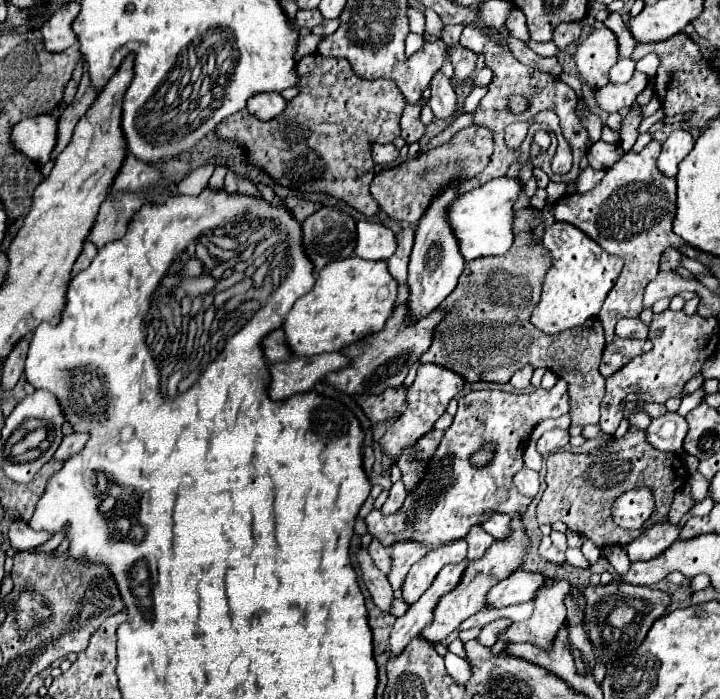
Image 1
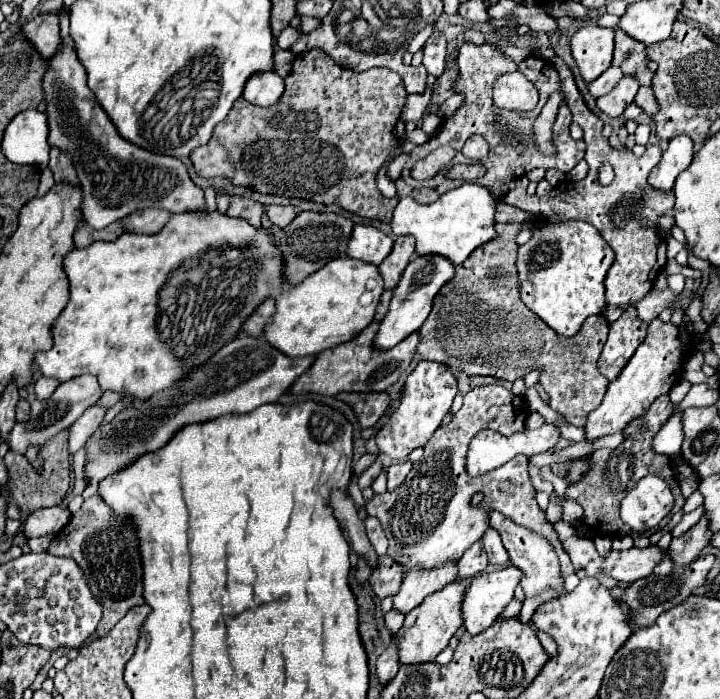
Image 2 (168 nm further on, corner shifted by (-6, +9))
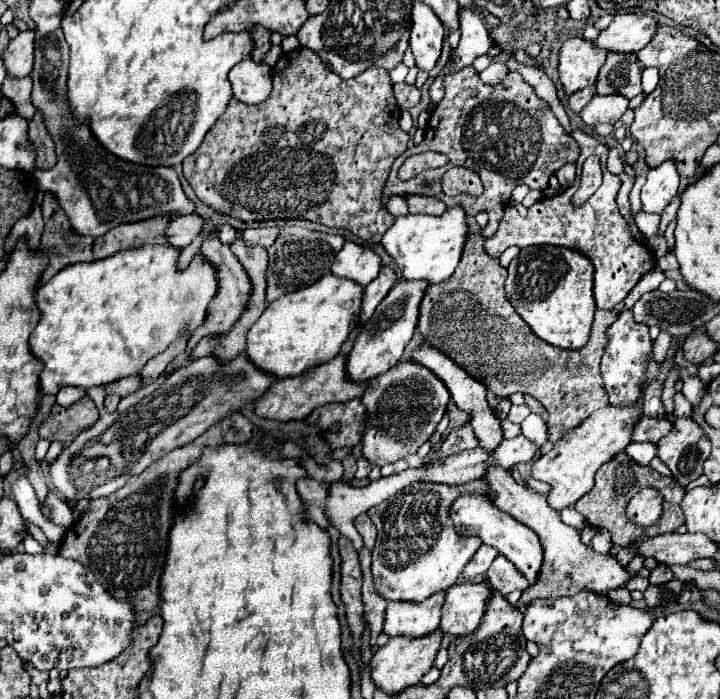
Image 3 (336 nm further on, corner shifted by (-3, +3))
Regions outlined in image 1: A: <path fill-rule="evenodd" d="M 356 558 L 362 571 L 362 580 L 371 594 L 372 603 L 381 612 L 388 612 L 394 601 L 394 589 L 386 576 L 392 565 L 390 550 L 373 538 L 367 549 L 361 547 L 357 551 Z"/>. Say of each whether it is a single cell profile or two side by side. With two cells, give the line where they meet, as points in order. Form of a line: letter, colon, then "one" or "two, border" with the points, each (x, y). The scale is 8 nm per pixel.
A: two, border (367, 549), (366, 551), (371, 560), (385, 574)

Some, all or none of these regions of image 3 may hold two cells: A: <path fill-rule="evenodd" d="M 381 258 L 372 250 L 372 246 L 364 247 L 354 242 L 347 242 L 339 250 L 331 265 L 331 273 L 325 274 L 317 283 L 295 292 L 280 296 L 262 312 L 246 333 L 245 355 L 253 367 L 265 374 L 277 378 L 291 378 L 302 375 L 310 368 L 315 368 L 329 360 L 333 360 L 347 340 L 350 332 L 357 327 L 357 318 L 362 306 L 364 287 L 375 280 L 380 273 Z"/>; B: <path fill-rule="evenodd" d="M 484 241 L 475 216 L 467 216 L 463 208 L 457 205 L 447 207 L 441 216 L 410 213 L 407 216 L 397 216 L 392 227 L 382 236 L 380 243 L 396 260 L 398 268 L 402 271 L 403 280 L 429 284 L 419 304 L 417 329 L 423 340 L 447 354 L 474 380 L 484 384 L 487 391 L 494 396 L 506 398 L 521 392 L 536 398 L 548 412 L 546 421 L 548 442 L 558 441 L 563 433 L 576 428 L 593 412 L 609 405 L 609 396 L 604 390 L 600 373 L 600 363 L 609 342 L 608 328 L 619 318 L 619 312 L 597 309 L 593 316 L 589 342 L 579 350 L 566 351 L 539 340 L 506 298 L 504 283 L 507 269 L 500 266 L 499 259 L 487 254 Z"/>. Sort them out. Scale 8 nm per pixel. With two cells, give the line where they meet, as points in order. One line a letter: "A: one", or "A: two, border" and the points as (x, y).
A: two, border (331, 273), (337, 277), (354, 281), (363, 287)
B: two, border (466, 215), (465, 224), (467, 231), (457, 266), (448, 279), (429, 285)

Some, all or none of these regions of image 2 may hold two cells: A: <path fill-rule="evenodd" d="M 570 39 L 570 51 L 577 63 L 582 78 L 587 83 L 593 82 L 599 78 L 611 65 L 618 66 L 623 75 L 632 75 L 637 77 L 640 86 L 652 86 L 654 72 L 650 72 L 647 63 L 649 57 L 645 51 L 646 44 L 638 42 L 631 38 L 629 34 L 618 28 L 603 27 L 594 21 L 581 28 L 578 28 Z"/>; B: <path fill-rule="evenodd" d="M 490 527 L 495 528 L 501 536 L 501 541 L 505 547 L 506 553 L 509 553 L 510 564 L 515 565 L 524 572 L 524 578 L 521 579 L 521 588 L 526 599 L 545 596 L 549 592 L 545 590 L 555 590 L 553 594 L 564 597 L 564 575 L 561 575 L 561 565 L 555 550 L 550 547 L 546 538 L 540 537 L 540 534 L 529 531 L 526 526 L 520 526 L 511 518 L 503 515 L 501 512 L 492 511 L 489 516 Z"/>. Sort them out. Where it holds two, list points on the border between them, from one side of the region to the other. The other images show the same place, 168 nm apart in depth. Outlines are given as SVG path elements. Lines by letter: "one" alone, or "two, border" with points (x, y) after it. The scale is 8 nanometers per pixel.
A: two, border (616, 29), (613, 36), (612, 64)
B: one

